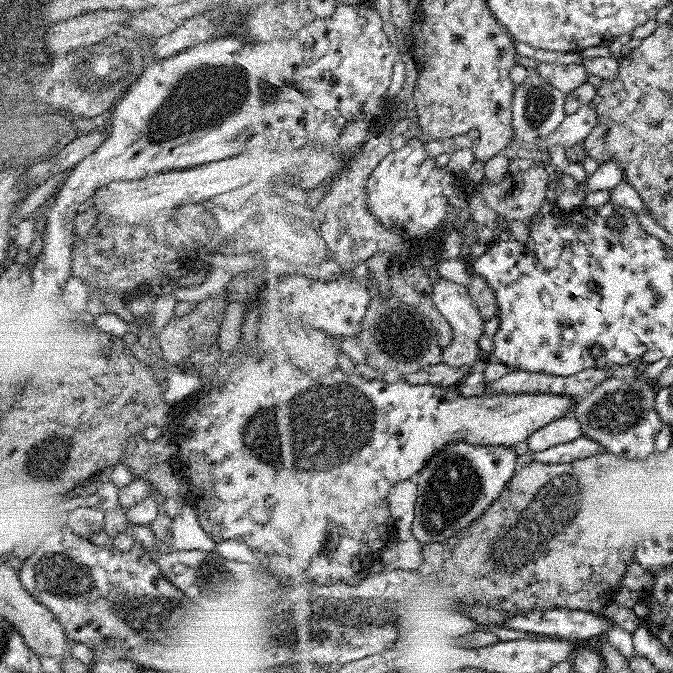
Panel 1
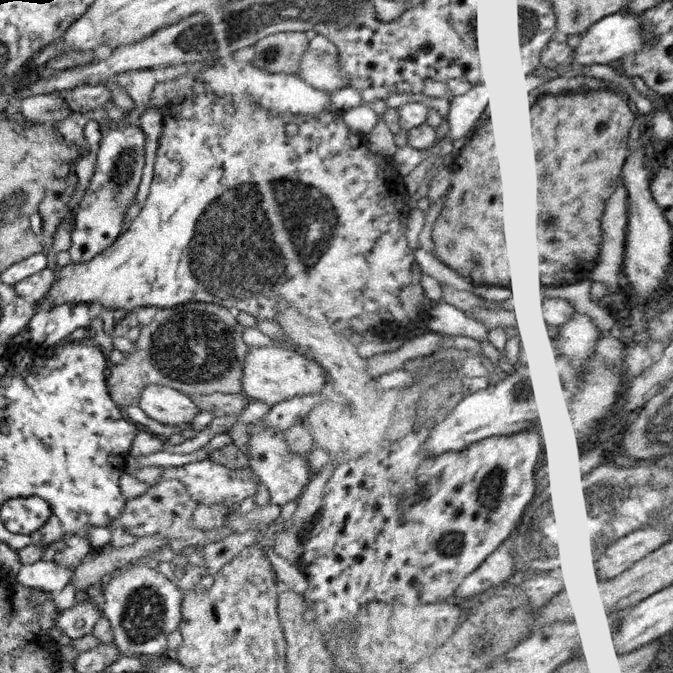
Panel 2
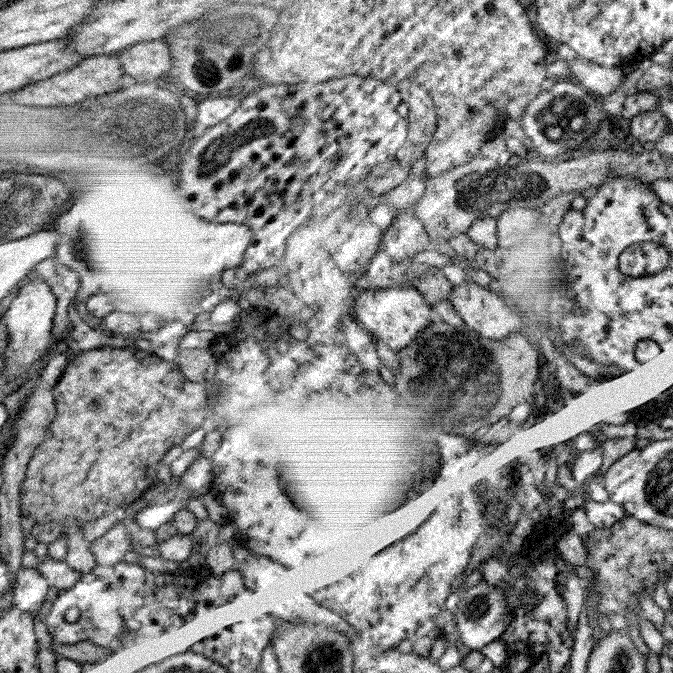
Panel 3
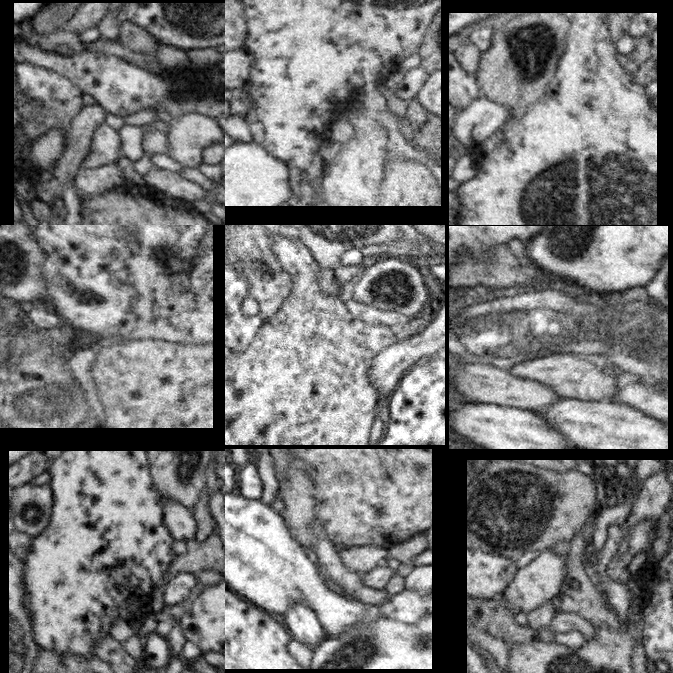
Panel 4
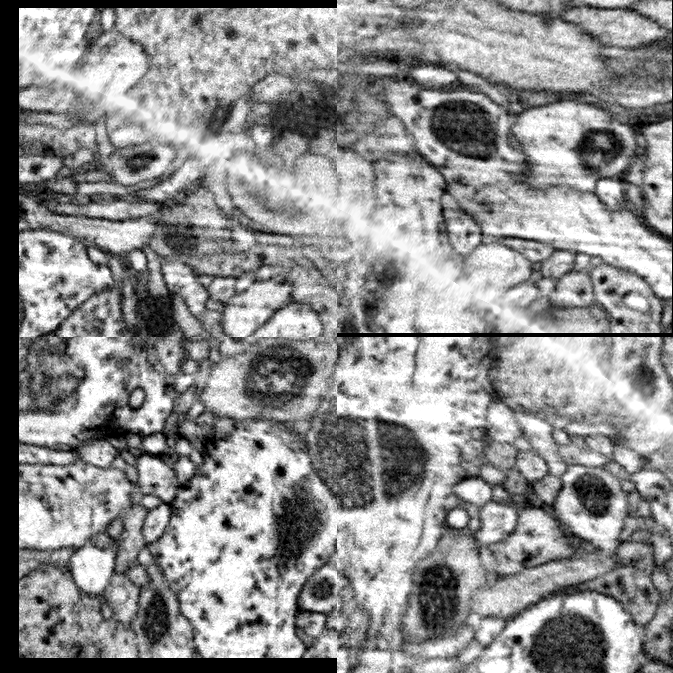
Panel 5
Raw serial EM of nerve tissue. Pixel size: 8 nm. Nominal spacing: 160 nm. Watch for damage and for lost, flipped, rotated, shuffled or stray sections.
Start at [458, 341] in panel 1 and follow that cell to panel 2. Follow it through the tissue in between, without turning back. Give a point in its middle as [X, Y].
[170, 407]

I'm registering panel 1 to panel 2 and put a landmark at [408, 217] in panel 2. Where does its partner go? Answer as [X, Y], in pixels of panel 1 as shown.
[166, 411]

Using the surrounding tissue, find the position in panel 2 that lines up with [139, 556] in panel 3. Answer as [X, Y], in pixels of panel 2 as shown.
[459, 98]

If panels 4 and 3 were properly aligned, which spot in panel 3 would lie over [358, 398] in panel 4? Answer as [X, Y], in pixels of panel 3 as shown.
[501, 3]

